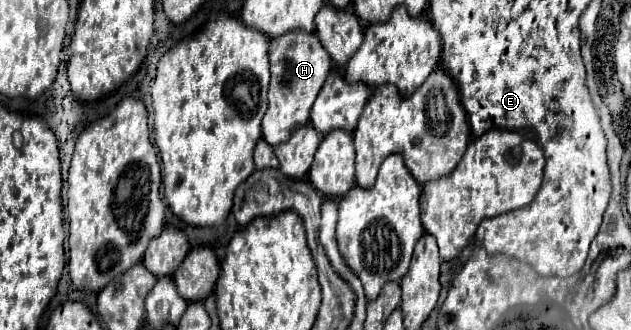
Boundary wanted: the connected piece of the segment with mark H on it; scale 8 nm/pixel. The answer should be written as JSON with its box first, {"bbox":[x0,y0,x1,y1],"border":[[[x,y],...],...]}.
{"bbox":[263,31,331,145],"border":[[[289,31],[281,39],[271,39],[271,85],[269,85],[269,109],[263,117],[263,139],[269,145],[283,143],[295,125],[309,123],[311,105],[331,71],[329,53],[317,43],[315,31]]]}

